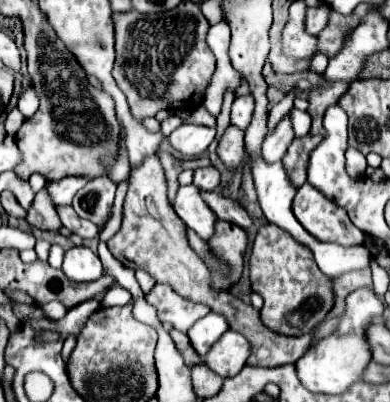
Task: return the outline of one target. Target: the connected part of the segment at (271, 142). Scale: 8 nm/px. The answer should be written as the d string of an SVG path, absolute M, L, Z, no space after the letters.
M289 113L277 123L275 131L271 131L267 137L265 137L265 143L263 143L263 157L271 163L271 161L281 161L287 147L291 145L293 141L293 129L291 129L291 119L289 119Z

